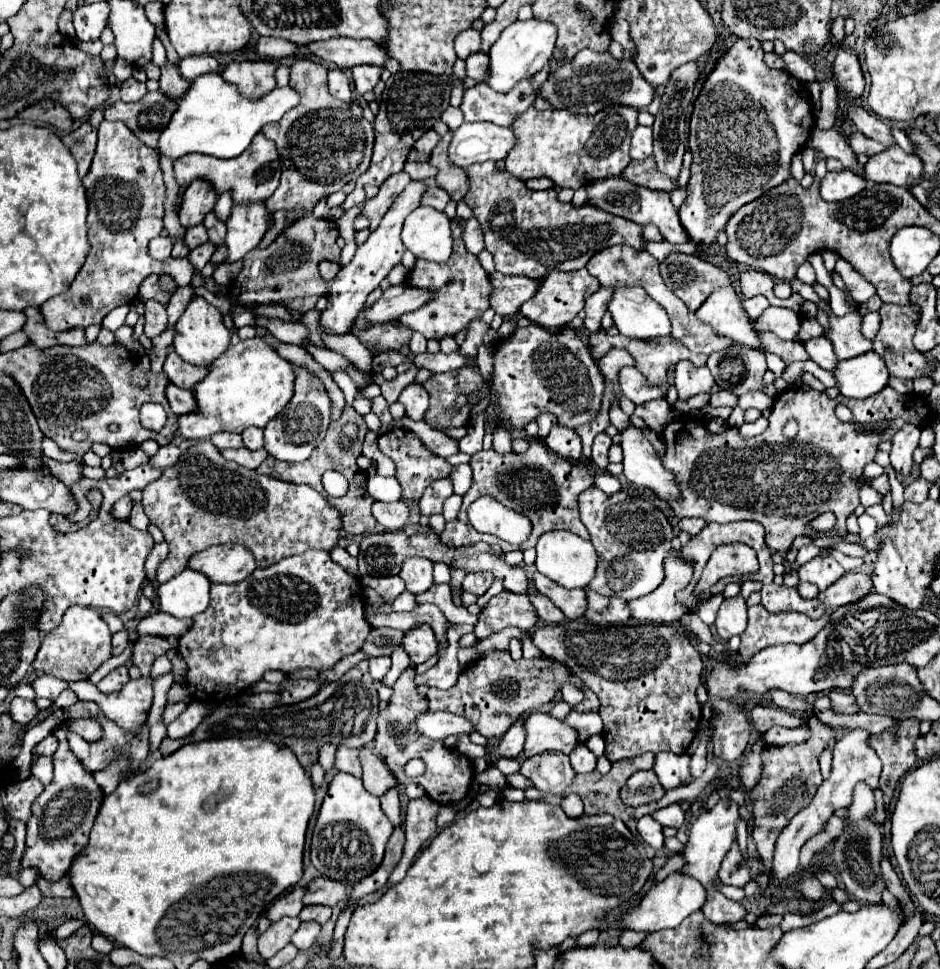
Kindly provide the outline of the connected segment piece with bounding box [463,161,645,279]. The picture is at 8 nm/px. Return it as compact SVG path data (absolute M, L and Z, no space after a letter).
M495 161L475 163L465 169L469 191L465 203L473 209L475 219L485 233L485 249L495 259L495 269L503 275L525 275L541 279L549 271L583 269L587 261L601 249L623 243L633 249L643 249L643 235L637 223L617 215L607 215L599 207L561 203L555 189L533 191L523 181L515 179L507 169L499 171Z

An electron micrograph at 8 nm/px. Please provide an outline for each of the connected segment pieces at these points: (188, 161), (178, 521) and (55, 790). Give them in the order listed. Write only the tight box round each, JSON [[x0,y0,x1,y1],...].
[[173,133,281,205],[143,441,341,583],[21,741,103,881]]

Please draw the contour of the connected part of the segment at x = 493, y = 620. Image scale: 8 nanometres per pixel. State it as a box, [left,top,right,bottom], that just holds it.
[475,591,537,639]

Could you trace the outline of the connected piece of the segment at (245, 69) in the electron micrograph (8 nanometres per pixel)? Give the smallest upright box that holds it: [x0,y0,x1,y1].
[221,61,277,99]

